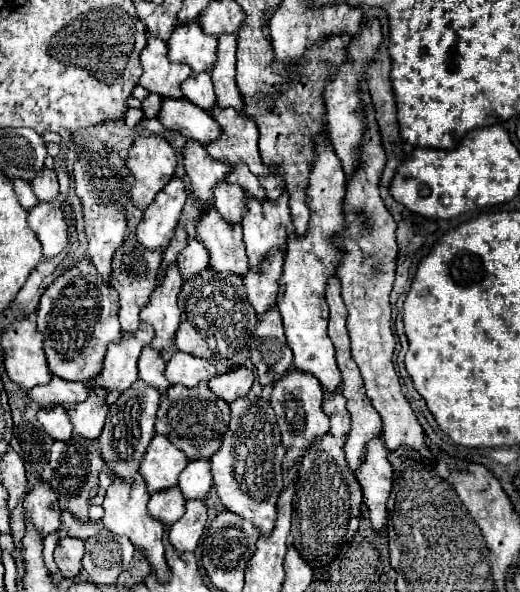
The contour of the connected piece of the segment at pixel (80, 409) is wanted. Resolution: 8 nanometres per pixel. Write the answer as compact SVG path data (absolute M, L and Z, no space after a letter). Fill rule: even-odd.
M94 380L84 382L88 388L88 398L80 404L68 406L68 416L74 424L74 434L80 434L84 438L98 438L108 414L106 404L106 392L94 384Z

